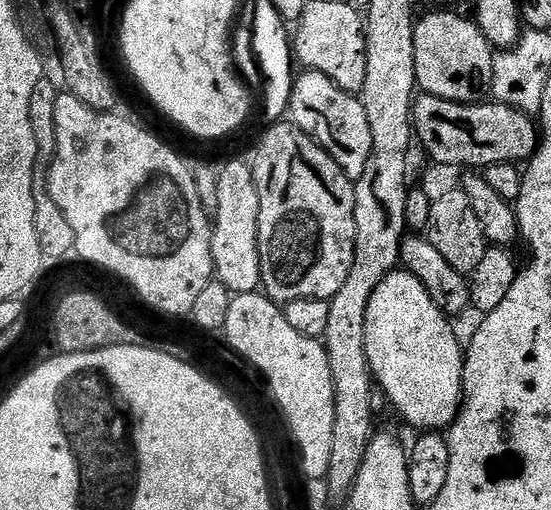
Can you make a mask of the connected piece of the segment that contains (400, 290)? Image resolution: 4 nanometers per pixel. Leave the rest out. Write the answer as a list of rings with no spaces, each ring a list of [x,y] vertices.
[[[396,268],[392,274],[387,274],[385,280],[381,280],[381,284],[377,284],[377,292],[373,292],[373,296],[369,300],[369,308],[365,312],[365,352],[367,353],[367,363],[371,366],[371,372],[374,381],[381,389],[387,393],[389,401],[395,405],[395,410],[408,422],[411,426],[416,426],[419,432],[443,432],[450,427],[459,415],[459,408],[463,396],[463,359],[465,357],[464,347],[459,346],[459,338],[455,335],[455,330],[451,326],[446,314],[441,308],[437,308],[437,304],[433,304],[433,300],[429,296],[429,292],[421,284],[421,280],[417,280],[417,276],[407,273],[402,268]]]

